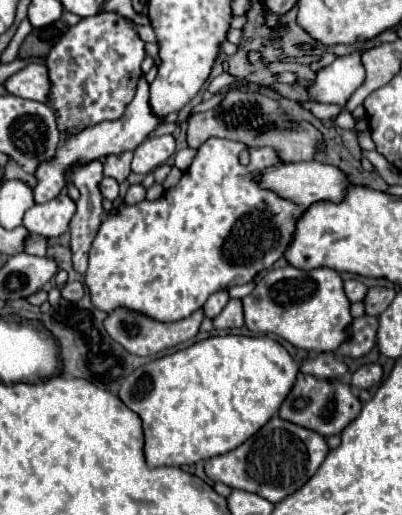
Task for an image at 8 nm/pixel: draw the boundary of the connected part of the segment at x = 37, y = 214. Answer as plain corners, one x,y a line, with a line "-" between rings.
59,194
57,198
45,204
35,204
33,208
29,208
25,212
23,226
29,232
37,232
47,238
57,238
63,232
67,232
73,212
75,212
75,202
67,194

